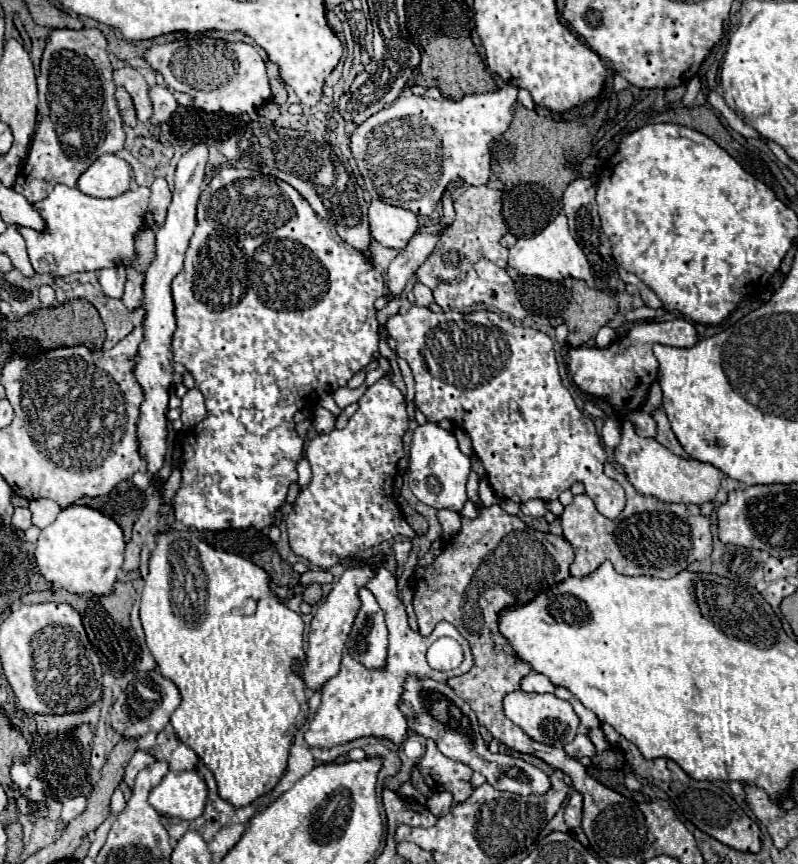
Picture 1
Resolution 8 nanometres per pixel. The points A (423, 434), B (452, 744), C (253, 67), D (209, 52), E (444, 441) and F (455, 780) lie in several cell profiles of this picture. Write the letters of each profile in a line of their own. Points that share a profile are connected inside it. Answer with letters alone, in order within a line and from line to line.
A E
B
C D
F

